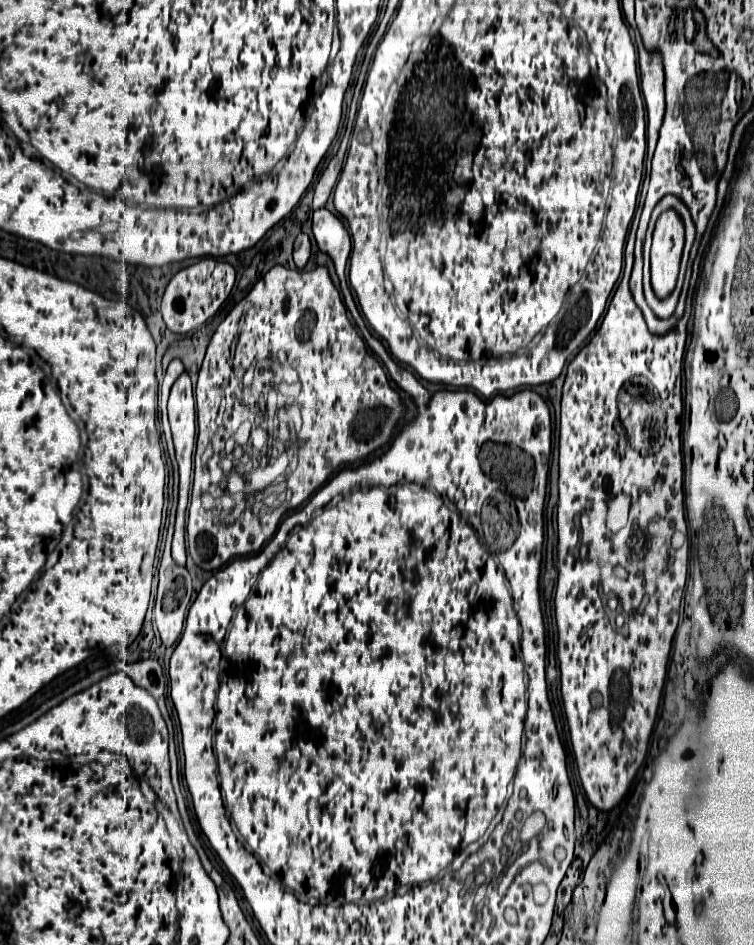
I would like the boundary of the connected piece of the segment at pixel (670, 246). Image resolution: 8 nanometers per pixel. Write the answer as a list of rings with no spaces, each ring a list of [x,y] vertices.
[[[668,210],[656,222],[650,251],[652,286],[660,298],[668,296],[674,290],[682,246],[684,246],[682,220],[674,210]]]

